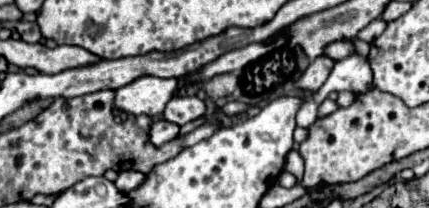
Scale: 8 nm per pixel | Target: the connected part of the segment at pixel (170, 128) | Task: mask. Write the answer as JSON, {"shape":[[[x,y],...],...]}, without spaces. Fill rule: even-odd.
{"shape":[[[160,119],[160,121],[156,121],[156,123],[152,125],[152,129],[150,129],[150,141],[152,141],[154,145],[164,145],[166,141],[176,139],[178,133],[180,133],[180,125],[170,123],[170,121],[166,121],[166,119]]]}

